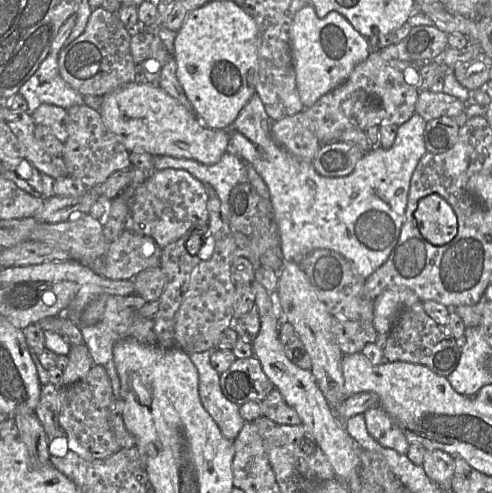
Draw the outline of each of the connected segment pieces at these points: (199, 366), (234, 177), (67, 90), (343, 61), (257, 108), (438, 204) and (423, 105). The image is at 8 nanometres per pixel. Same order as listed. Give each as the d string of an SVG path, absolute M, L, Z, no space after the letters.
M213 350L191 353L189 357L198 372L199 396L207 413L215 421L222 435L234 441L245 421L239 413L239 405L222 393L219 373L210 364Z
M227 151L219 162L205 165L193 159L171 156L155 156L153 171L183 169L202 183L211 185L221 202L221 210L229 217L229 197L231 190L240 183L248 182L246 162L235 152Z
M50 51L35 73L19 89L19 93L28 103L27 112L30 114L42 104L59 106L65 110L84 104L85 95L74 90L61 77L58 54Z
M312 4L295 14L289 38L297 88L304 107L314 105L323 95L345 83L356 65L370 54L369 40L347 18L337 11L319 18Z
M255 92L232 123L231 131L239 131L253 143L265 146L269 140L274 142L274 122L267 114L259 94Z
M438 194L428 195L419 201L415 219L421 235L434 246L448 244L458 231L453 208Z
M430 89L420 93L416 103L416 113L427 122L441 116L456 116L465 111L467 102L453 95L433 92Z

